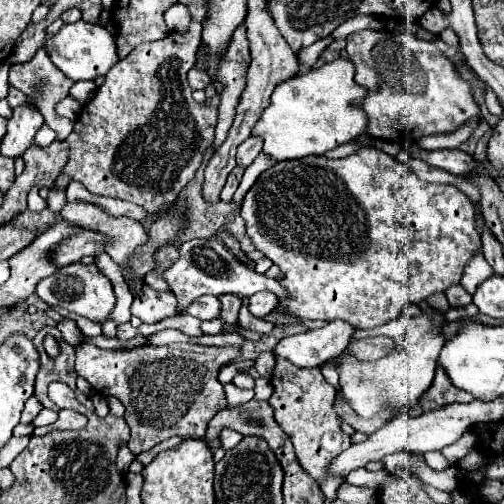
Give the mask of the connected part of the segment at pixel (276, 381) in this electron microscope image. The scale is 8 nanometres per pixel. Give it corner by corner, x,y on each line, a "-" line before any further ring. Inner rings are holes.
275,356
271,384
273,384
273,394
267,402
273,408
277,424
283,428
283,432
293,442
293,448
295,448
295,454
297,454
301,466
309,472
309,476
313,480
317,480
321,484
321,490
325,492
327,500
331,500
331,502
337,500
337,490
343,482
327,482
327,468
329,468
331,460
337,454
341,454
341,450
347,450
351,446
351,440
341,430
341,420
337,418
337,414
333,410
333,400
335,400
335,394
337,394
335,386
331,386
323,378
319,368
309,368
309,370
297,368
281,356
-
327,434
341,436
341,446
339,448
323,446
321,442

